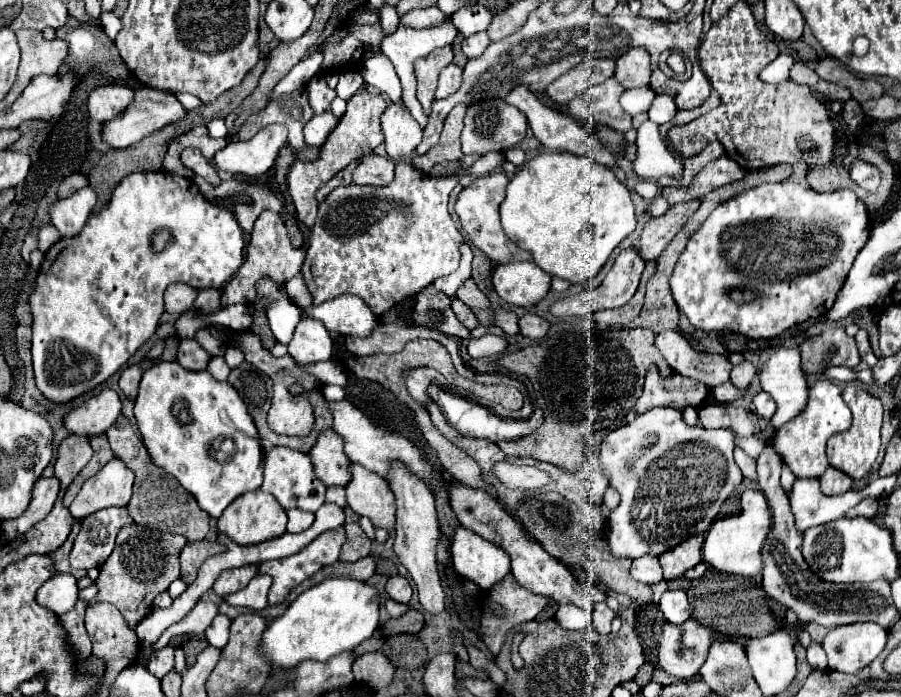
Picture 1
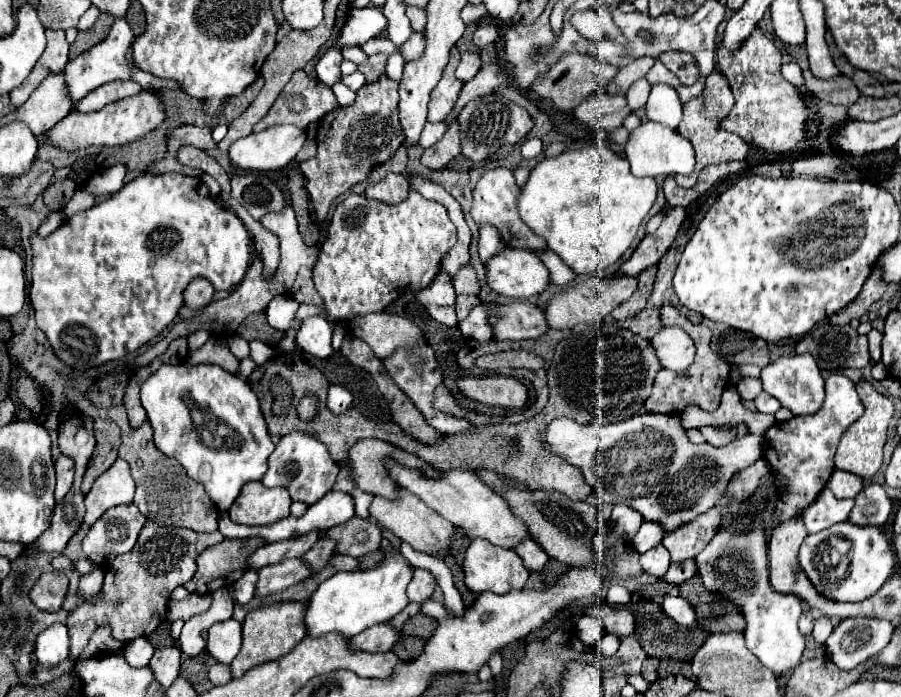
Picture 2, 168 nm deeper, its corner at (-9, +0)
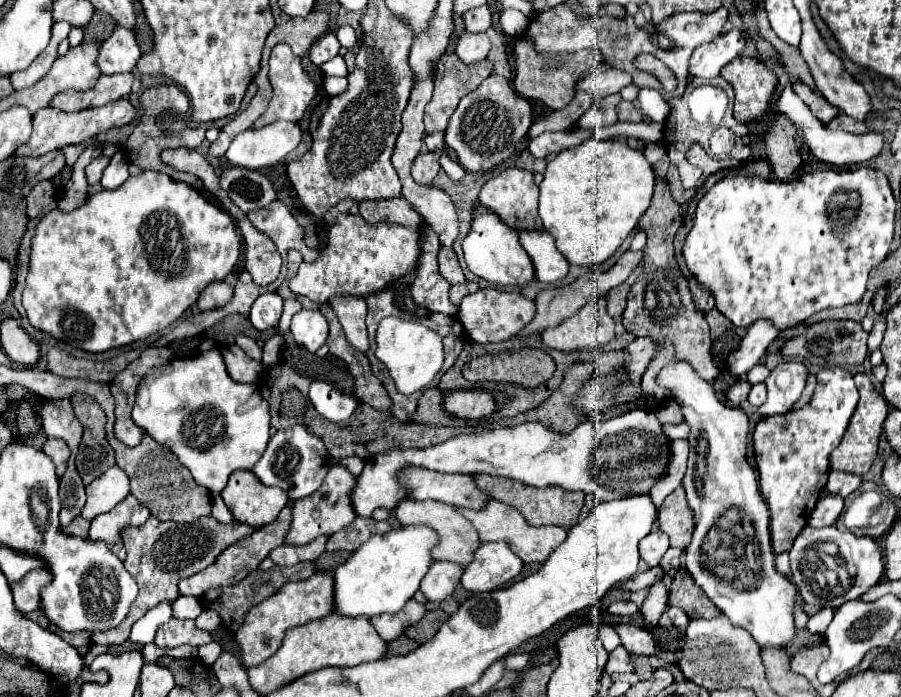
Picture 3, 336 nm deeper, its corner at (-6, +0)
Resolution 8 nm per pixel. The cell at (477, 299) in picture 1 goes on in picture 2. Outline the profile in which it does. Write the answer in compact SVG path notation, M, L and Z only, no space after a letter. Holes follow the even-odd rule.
M464 265L458 269L458 273L452 277L452 285L454 285L456 293L466 293L466 295L478 295L480 293L476 273L470 265Z

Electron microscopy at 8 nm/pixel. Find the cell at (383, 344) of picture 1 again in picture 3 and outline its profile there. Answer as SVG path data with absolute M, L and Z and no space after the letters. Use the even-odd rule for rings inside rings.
M337 297L337 299L331 299L331 307L337 313L339 323L343 325L343 331L345 331L349 343L355 349L365 353L369 349L369 337L367 337L367 327L365 327L365 317L367 317L365 299Z

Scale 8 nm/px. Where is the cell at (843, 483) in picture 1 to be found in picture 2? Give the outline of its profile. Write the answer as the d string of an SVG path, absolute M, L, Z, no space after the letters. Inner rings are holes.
M834 469L830 481L828 481L828 489L838 497L838 499L846 499L846 497L856 497L864 485L862 485L862 479L858 475L852 475L852 473L846 473L846 471L840 471L840 469Z

